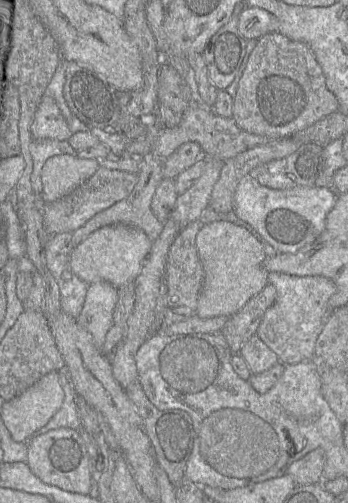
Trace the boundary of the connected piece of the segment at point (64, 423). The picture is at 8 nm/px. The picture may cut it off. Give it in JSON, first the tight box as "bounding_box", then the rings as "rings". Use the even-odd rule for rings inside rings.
{"bounding_box":[33,369,81,437],"rings":[[[66,369],[59,370],[59,383],[64,392],[64,399],[60,409],[49,420],[49,422],[38,431],[33,437],[44,434],[50,430],[58,428],[68,428],[81,431],[81,423],[77,413],[75,398],[78,395],[69,379]]]}

